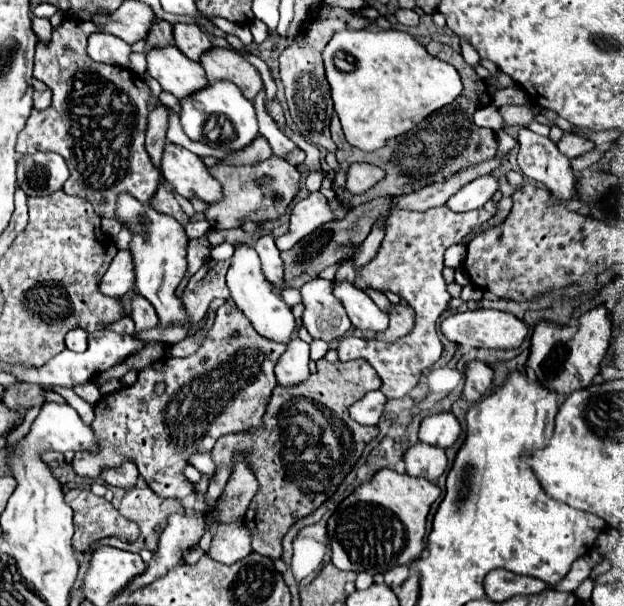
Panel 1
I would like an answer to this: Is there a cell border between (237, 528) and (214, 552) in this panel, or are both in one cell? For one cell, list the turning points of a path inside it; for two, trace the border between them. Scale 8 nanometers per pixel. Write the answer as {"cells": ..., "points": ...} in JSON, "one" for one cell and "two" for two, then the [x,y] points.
{"cells":"one","points":[[229,543]]}

